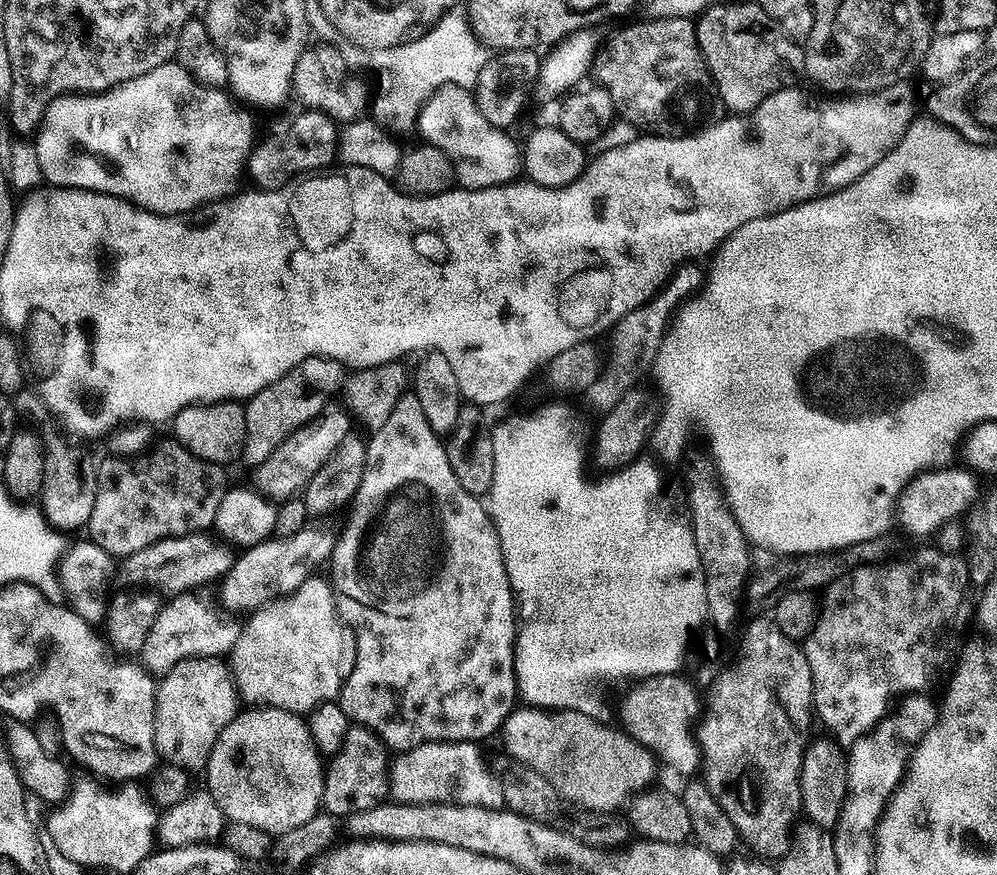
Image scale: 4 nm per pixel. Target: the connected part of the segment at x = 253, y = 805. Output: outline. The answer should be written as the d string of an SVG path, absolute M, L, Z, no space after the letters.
M248 706L237 711L235 718L222 730L222 734L218 734L214 750L210 750L208 759L206 792L216 799L225 817L232 824L254 826L273 838L280 838L298 830L298 826L306 826L306 822L310 822L321 811L326 764L314 738L308 740L312 735L311 730L304 732L308 727L307 719L300 724L288 724L288 720L292 720L295 715L296 713L281 708Z

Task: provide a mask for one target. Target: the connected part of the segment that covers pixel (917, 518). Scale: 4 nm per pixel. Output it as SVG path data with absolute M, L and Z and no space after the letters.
M964 466L952 467L921 472L902 490L896 503L895 519L912 535L931 537L943 524L959 521L981 495L977 473Z

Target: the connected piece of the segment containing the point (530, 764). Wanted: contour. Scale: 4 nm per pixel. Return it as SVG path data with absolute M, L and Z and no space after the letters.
M517 706L506 718L502 729L503 751L517 765L538 770L538 774L542 774L552 783L554 790L558 790L558 794L562 794L577 808L586 812L612 814L615 808L623 809L629 803L634 791L647 789L651 785L648 783L652 775L658 769L657 757L633 740L627 732L616 728L595 720L588 712Z

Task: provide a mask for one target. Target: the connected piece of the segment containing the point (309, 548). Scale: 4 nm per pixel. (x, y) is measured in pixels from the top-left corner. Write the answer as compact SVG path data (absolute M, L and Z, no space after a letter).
M309 526L283 538L269 538L252 548L245 548L232 561L232 568L222 577L224 586L220 592L224 595L224 604L233 613L244 611L244 614L277 600L294 591L302 582L317 571L319 564L327 565L332 559L336 545L336 536L324 528Z

